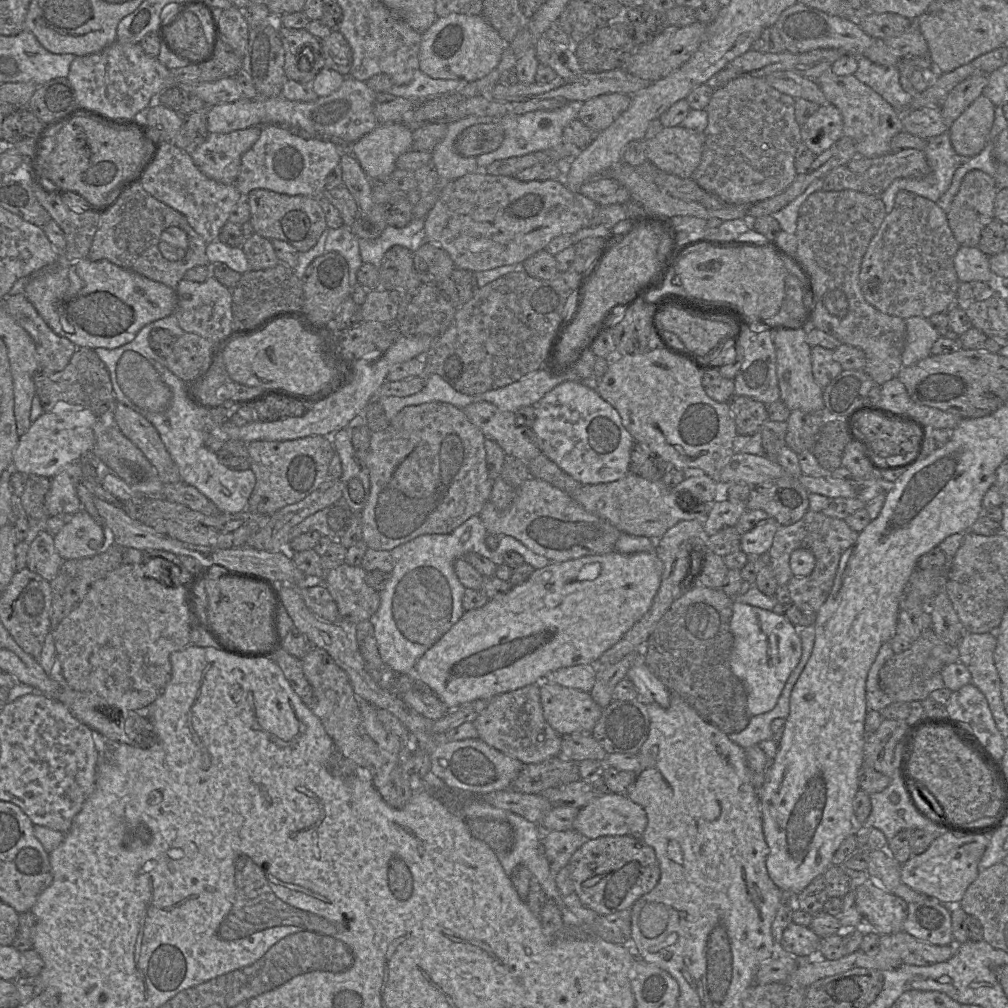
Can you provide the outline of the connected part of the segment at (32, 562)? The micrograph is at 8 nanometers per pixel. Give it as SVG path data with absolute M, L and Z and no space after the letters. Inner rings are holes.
M47 530L40 532L31 542L27 557L27 567L42 576L48 582L52 581L63 563L54 545L54 534Z

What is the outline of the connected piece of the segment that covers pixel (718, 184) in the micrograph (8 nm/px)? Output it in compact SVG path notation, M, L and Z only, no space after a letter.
M764 77L737 78L715 88L710 102L705 108L708 115L708 125L703 131L704 147L698 167L692 174L692 179L704 190L719 196L722 200L732 204L754 204L783 192L796 178L795 155L799 145L802 143L801 126L795 118L795 99L787 94L781 93L770 86Z

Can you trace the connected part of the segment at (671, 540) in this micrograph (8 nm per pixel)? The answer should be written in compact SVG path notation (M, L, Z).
M684 520L668 529L665 534L656 541L656 553L663 563L661 578L668 578L671 564L681 544L688 538L698 536L707 543L708 537L704 531L703 522L699 520Z

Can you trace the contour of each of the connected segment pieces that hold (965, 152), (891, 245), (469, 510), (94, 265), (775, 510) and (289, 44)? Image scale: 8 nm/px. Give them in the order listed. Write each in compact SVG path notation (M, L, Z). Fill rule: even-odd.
M981 94L950 126L950 141L955 152L967 158L979 154L989 142L994 117L995 105Z
M909 191L898 192L892 211L885 216L862 259L859 277L865 300L877 310L902 319L913 316L929 319L936 313L947 312L956 304L960 283L954 267L959 248L949 227L947 213L937 202Z
M429 402L420 405L407 406L401 409L390 421L388 426L378 432L371 432L370 446L364 460L370 480L370 492L365 507L360 512L362 519L362 540L369 548L375 550L392 550L393 548L408 542L424 534L448 534L463 524L467 519L478 515L491 494L492 481L486 468L486 456L484 449L485 436L463 412L463 409L446 402Z
M108 260L59 261L30 277L24 294L47 325L77 347L115 349L131 342L145 325L173 315L177 304L176 290Z
M783 476L751 486L747 509L764 510L781 526L797 522L808 511L809 492L796 478Z
M278 27L278 33L284 49L284 71L287 78L301 84L312 84L324 67L322 40L307 29ZM302 58L311 63L311 71L300 70L298 63Z

